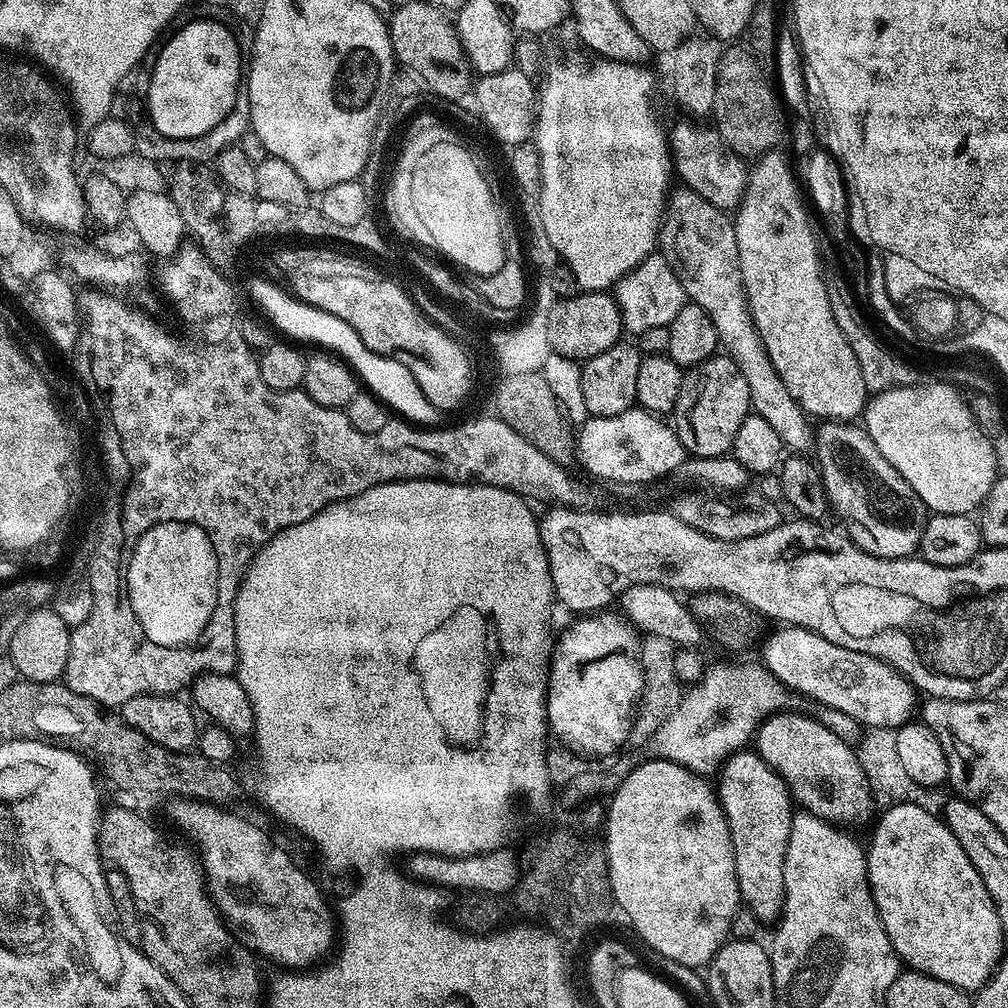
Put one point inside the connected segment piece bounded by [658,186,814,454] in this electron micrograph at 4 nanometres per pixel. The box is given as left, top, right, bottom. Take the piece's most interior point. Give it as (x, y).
(698, 239)

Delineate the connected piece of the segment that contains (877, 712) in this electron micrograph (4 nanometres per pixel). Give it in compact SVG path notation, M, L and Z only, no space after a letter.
M784 626L779 630L781 632L774 633L772 637L769 635L763 641L762 663L772 671L774 678L782 681L785 688L817 700L824 708L838 710L856 721L857 725L869 729L897 729L913 719L912 711L918 708L917 689L885 660L858 650L834 646L834 642L826 642L826 638L804 628Z

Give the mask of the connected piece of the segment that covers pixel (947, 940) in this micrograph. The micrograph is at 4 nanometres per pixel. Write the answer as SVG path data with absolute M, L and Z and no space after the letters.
M893 804L885 807L885 811L875 821L876 829L872 832L872 845L869 843L866 848L866 859L868 861L868 884L872 888L872 897L876 903L876 909L880 915L882 926L886 930L886 934L890 938L890 942L894 946L897 956L909 969L925 972L927 976L938 978L942 982L946 982L955 988L961 988L963 992L972 994L983 987L993 972L999 967L1004 955L1004 940L1006 933L1002 930L1000 919L996 913L994 902L990 898L990 894L986 890L986 886L982 882L982 878L978 874L978 870L974 870L974 862L970 862L970 858L966 858L966 850L962 850L962 846L958 842L958 838L954 838L954 834L949 830L948 825L937 814L930 813L923 809L922 806L914 804Z

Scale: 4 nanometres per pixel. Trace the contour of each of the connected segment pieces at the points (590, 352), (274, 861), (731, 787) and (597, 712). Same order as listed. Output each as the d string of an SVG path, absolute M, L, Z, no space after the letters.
M607 291L586 292L566 296L555 301L557 304L547 309L549 314L549 342L552 351L568 360L583 362L610 350L610 346L621 343L624 323L620 308Z
M176 798L171 801L168 816L193 840L200 844L198 863L204 873L208 895L220 913L220 919L236 940L253 953L265 956L288 970L302 970L313 965L318 956L334 942L334 916L330 904L320 897L320 888L292 861L284 848L279 848L262 829L244 816L227 812L227 807L202 800Z
M755 751L733 752L719 769L718 799L730 826L734 866L738 878L738 890L743 907L756 915L761 925L768 926L779 921L784 911L784 855L792 829L794 801L784 780Z
M604 610L599 614L584 614L576 620L564 633L559 633L558 643L552 650L552 666L548 669L548 726L551 735L567 749L576 754L583 754L585 757L590 756L608 756L620 752L623 745L627 742L631 733L632 723L634 721L634 713L637 711L638 690L644 685L644 677L646 673L641 668L640 663L640 643L638 632L632 624L629 623L623 615L615 616L612 610Z

